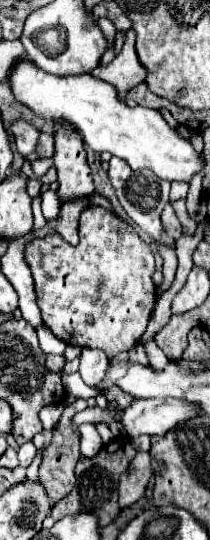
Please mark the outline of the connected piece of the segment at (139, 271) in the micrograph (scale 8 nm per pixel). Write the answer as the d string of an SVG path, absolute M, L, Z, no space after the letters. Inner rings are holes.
M97 205L85 207L79 217L79 245L69 245L57 233L41 239L37 237L25 245L25 261L29 263L35 279L37 305L41 309L43 323L65 343L101 349L111 359L121 351L129 351L145 333L157 301L155 285L151 281L155 271L153 253L135 229L111 211Z

